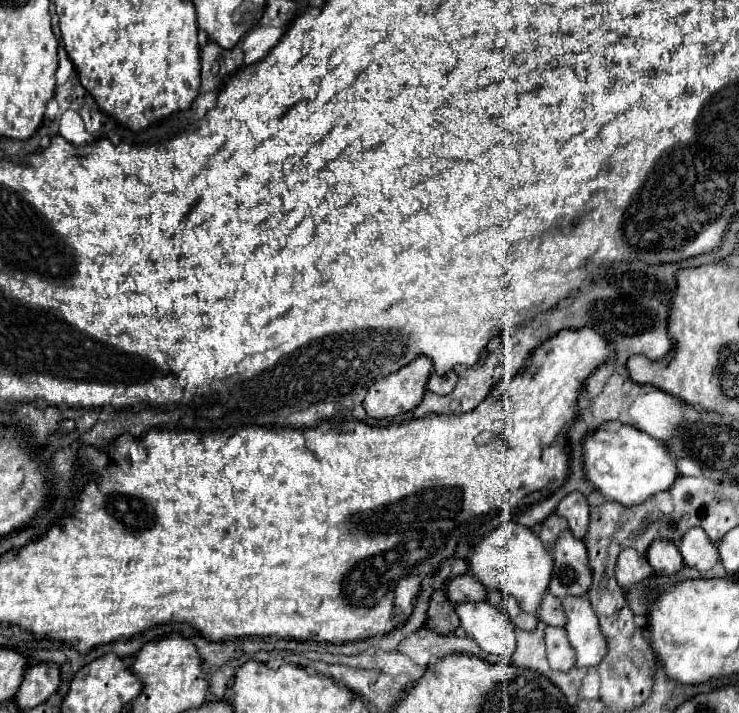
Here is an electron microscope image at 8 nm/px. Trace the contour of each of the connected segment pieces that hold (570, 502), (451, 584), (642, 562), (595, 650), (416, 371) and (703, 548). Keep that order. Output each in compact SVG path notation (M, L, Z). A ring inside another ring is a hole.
M580 492L568 494L558 506L556 506L556 514L564 516L568 520L568 528L572 530L572 534L576 538L584 538L586 534L586 526L588 526L588 502L586 496L582 498Z
M462 574L462 576L454 576L446 582L444 586L446 598L452 604L458 602L482 602L486 600L486 590L484 586L470 574Z
M626 548L618 554L618 560L616 560L616 580L622 588L628 588L628 586L634 586L636 582L648 578L652 574L652 566L648 564L648 560L638 554L634 548Z
M566 596L562 600L566 616L566 638L576 656L576 668L592 668L606 654L606 642L598 628L598 618L586 596Z
M418 356L398 372L384 376L368 388L364 408L372 418L388 418L418 406L424 394L426 380L432 372L432 362Z
M698 526L690 528L680 542L680 554L684 558L684 564L690 568L696 568L700 572L708 572L718 562L718 550L716 544L712 544L706 536L706 532Z

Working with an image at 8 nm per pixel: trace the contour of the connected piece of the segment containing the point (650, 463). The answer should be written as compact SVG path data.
M604 422L582 440L582 464L584 476L594 490L624 506L640 504L650 496L668 490L676 478L674 458L664 444L622 422Z

